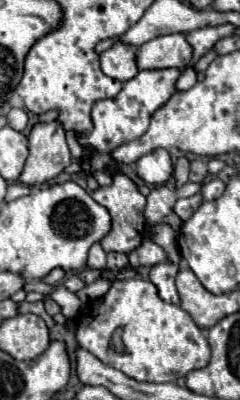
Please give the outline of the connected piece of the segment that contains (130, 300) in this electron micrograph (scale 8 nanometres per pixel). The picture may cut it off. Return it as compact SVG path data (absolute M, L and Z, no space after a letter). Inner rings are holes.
M115 280L103 298L83 308L77 318L75 336L79 346L97 356L103 364L143 382L173 382L177 376L187 376L191 370L205 368L211 358L207 338L191 316L181 306L161 300L155 284L149 280ZM117 326L125 326L123 344L127 354L115 354L113 348L109 348L111 334Z

